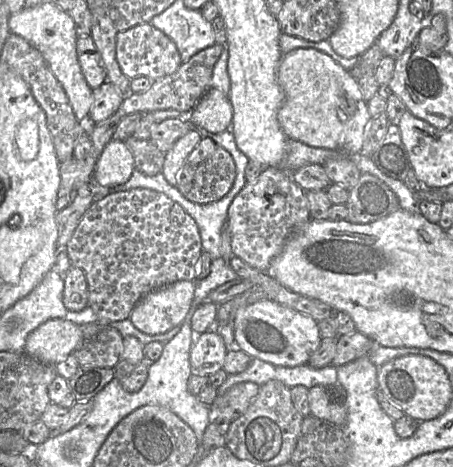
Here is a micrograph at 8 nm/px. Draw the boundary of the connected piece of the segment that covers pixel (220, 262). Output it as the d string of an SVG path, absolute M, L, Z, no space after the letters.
M223 258L212 260L210 273L207 277L195 281L194 298L184 322L189 322L197 308L207 301L207 296L211 291L229 281L239 278L231 268L229 262Z

